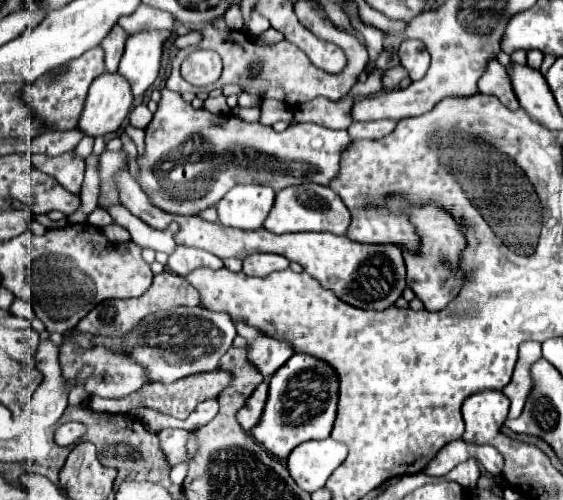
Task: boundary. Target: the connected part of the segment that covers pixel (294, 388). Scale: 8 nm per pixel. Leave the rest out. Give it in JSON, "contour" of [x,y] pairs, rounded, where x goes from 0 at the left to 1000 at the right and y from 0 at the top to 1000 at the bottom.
{"contour":[[[520,708],[492,748],[478,760],[478,788],[467,812],[460,844],[442,868],[492,920],[510,920],[517,900],[545,880],[577,880],[588,868],[599,824],[602,764],[588,732],[549,716],[542,708]]]}

